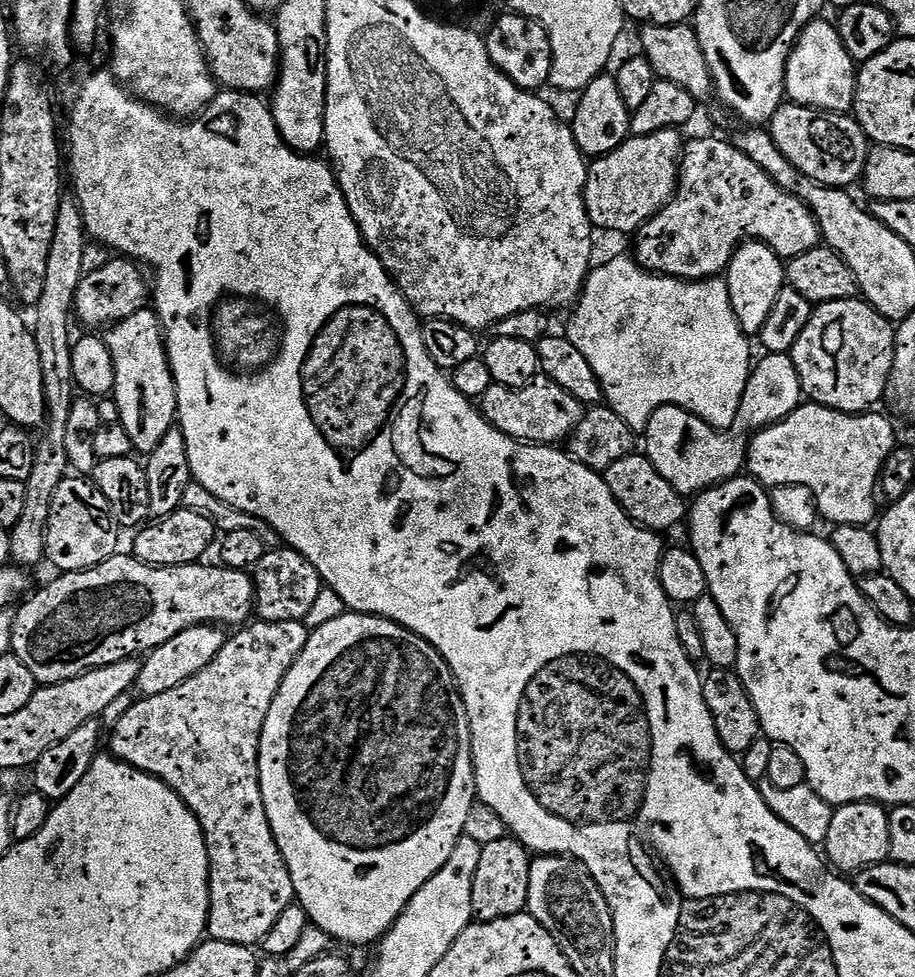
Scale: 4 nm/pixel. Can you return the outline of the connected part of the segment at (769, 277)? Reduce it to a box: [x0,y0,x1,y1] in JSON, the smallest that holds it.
[726,240,786,338]

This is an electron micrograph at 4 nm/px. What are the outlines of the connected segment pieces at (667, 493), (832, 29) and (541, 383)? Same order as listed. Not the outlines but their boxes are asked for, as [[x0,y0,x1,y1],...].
[[602,454,686,533],[786,18,857,114],[478,378,582,446]]

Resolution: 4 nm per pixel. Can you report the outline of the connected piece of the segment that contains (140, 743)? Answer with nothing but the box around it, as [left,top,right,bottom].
[110,620,310,948]

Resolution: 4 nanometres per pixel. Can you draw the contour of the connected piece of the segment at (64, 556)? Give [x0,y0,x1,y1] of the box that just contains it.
[46,475,122,573]

